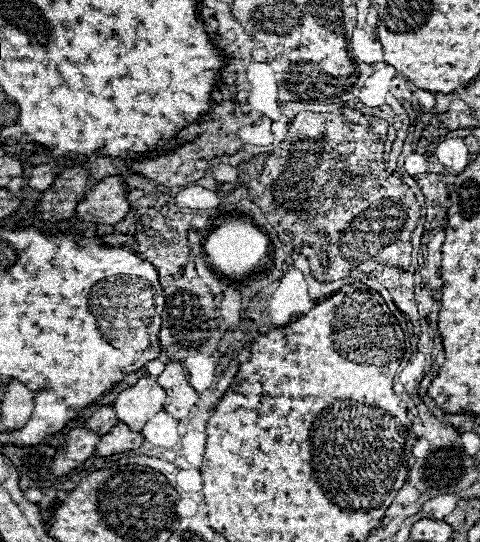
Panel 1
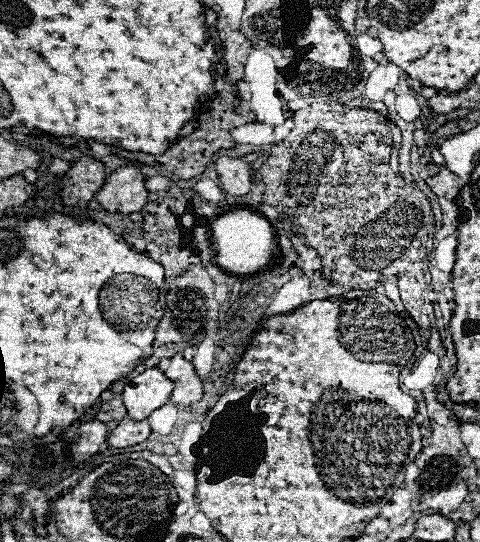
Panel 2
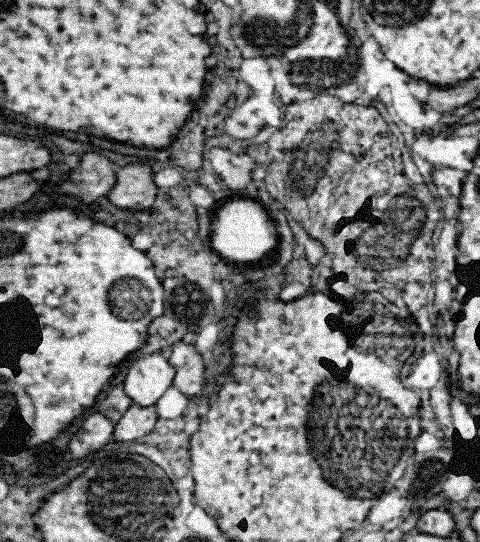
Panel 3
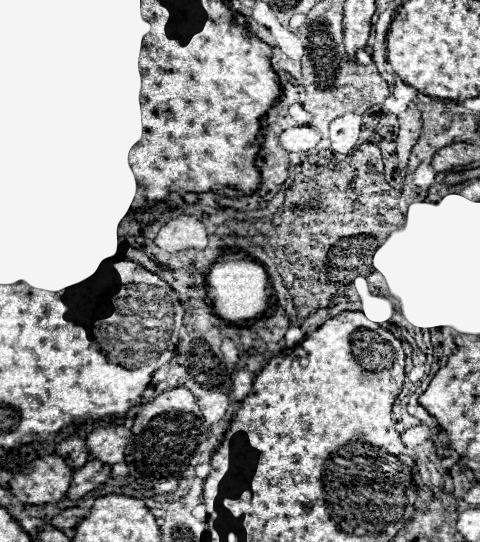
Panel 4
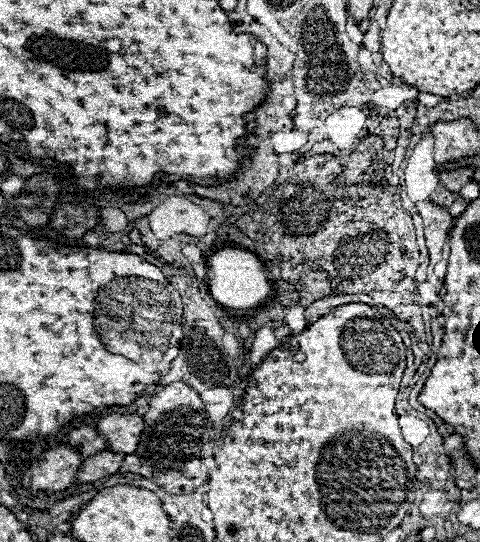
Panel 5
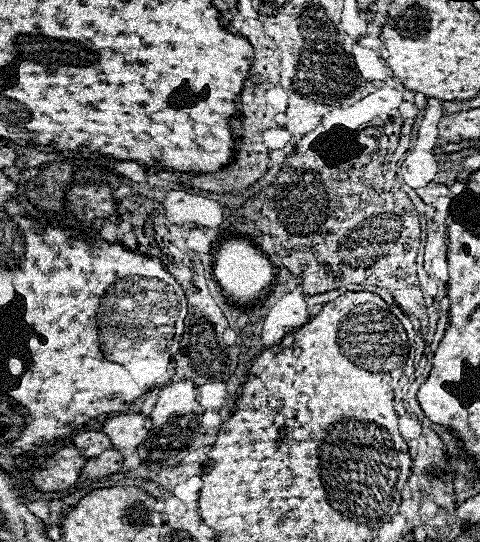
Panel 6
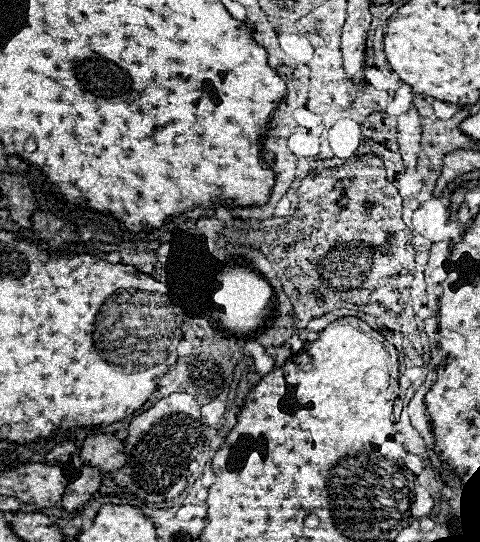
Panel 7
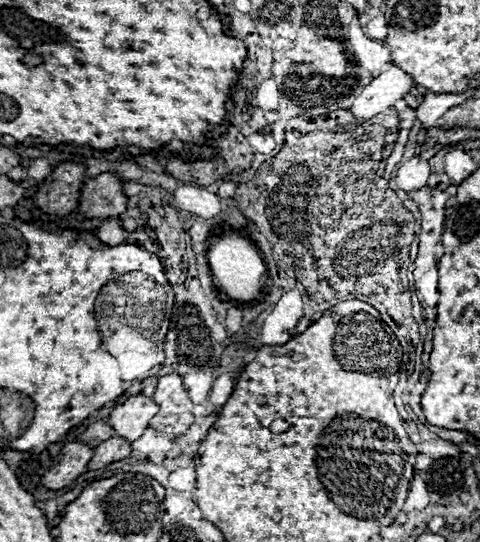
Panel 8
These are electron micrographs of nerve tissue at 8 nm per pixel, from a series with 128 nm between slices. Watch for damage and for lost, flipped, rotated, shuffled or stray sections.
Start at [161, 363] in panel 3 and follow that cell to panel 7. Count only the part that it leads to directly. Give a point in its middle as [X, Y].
[107, 452]

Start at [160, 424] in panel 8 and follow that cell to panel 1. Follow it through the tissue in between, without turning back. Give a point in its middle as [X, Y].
[180, 396]

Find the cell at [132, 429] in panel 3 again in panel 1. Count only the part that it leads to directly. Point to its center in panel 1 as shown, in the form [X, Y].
[121, 440]

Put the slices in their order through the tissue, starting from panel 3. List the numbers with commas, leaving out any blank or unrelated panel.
3, 2, 1, 8, 6, 5, 4, 7

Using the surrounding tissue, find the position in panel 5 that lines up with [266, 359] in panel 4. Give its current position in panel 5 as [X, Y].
[267, 358]

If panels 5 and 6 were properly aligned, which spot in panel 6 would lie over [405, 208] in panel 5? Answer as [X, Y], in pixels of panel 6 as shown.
[404, 198]

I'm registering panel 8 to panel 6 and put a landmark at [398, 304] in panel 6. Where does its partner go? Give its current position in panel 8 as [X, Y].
[388, 318]

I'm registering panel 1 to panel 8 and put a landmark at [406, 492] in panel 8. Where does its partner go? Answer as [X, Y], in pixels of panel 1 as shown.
[403, 485]

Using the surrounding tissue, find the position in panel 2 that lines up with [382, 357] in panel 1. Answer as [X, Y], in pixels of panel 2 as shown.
[388, 360]

